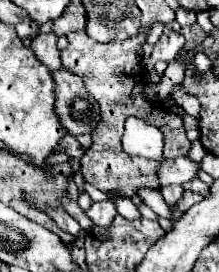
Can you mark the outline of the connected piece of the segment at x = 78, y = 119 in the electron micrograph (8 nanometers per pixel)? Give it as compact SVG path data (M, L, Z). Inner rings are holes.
M68 69L52 71L56 81L56 111L70 135L92 133L100 121L100 109L78 75Z

